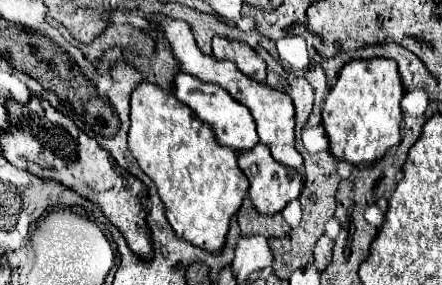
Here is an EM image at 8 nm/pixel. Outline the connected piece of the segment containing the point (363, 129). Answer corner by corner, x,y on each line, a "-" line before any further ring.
385,57
349,61
339,71
339,79
331,87
331,91
325,99
325,107
323,107
323,127
329,135
331,153
337,159
347,161
351,165
369,165
369,163
379,161
389,147
399,145
399,141
401,141
401,119
403,119
399,103
401,103
403,93
405,93
405,89
403,89
395,61
385,59

